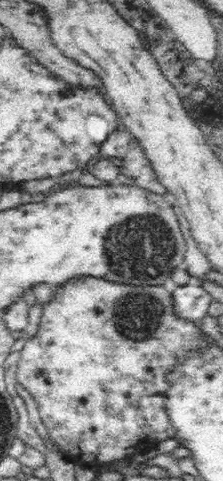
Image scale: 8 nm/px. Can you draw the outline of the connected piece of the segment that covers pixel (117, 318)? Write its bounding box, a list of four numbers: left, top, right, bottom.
[17,280,206,465]

